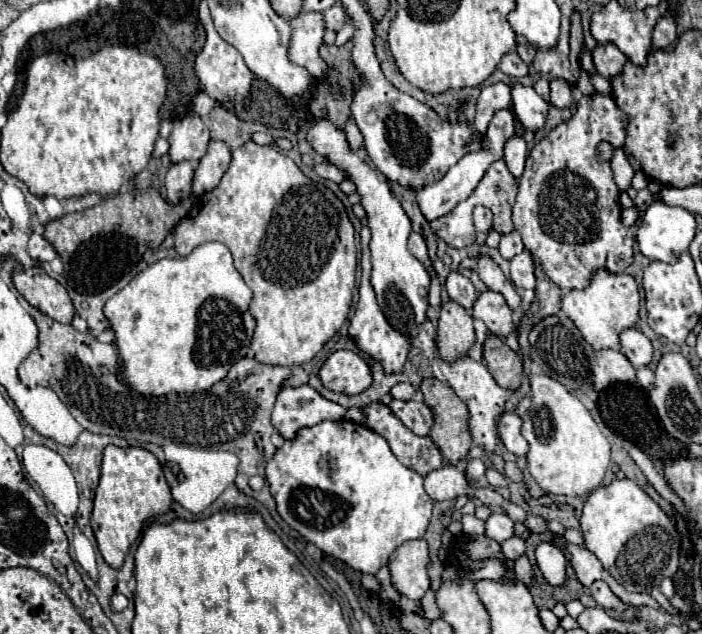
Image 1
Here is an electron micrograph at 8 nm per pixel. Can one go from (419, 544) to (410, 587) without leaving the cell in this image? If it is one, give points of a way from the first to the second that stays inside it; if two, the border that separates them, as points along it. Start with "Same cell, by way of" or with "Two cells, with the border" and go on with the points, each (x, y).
Same cell, by way of (405, 563)

